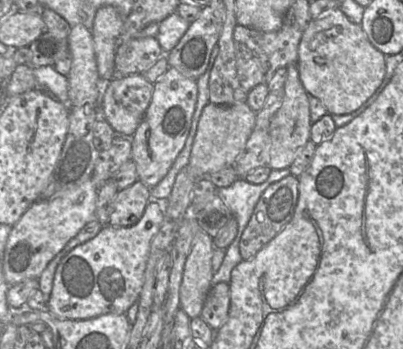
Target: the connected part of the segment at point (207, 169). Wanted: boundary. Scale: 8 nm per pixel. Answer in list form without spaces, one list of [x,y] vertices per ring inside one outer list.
[[[246,102],[217,105],[208,103],[200,116],[188,162],[189,174],[206,178],[222,168],[233,166],[245,149],[256,123],[256,113]]]

